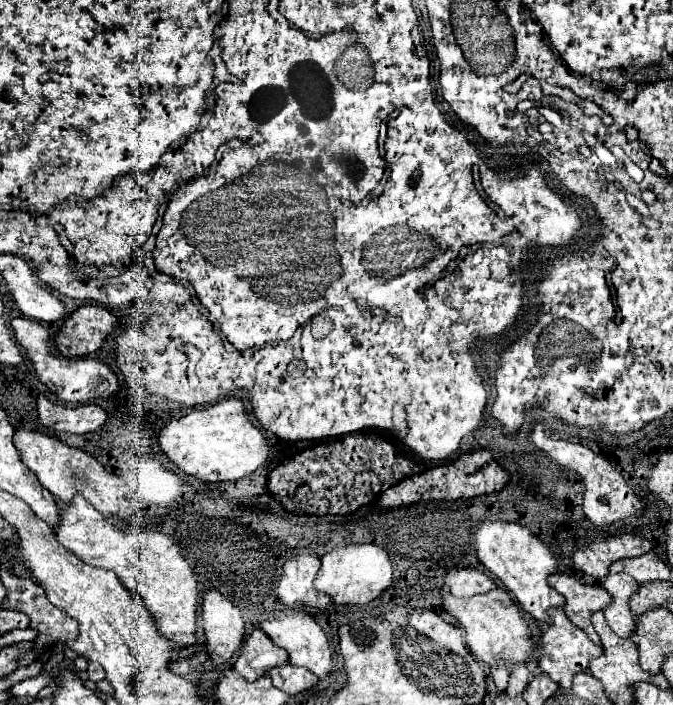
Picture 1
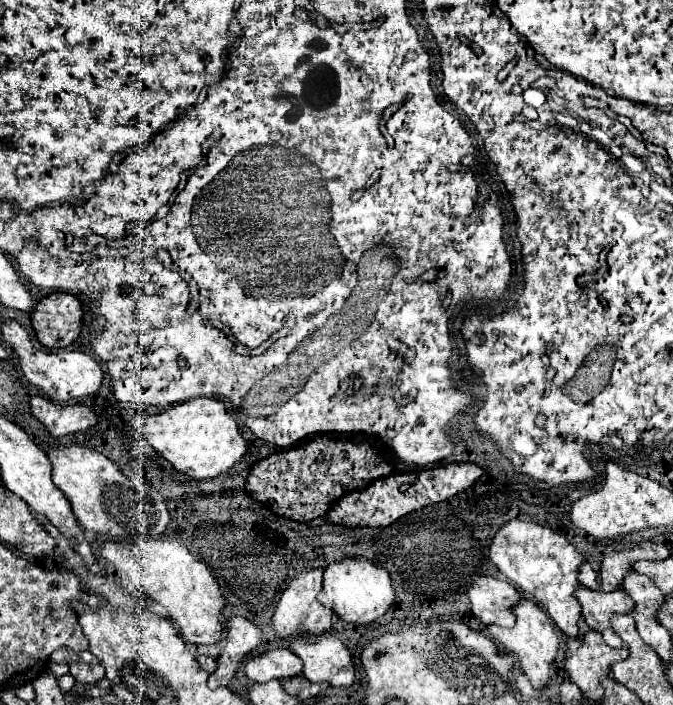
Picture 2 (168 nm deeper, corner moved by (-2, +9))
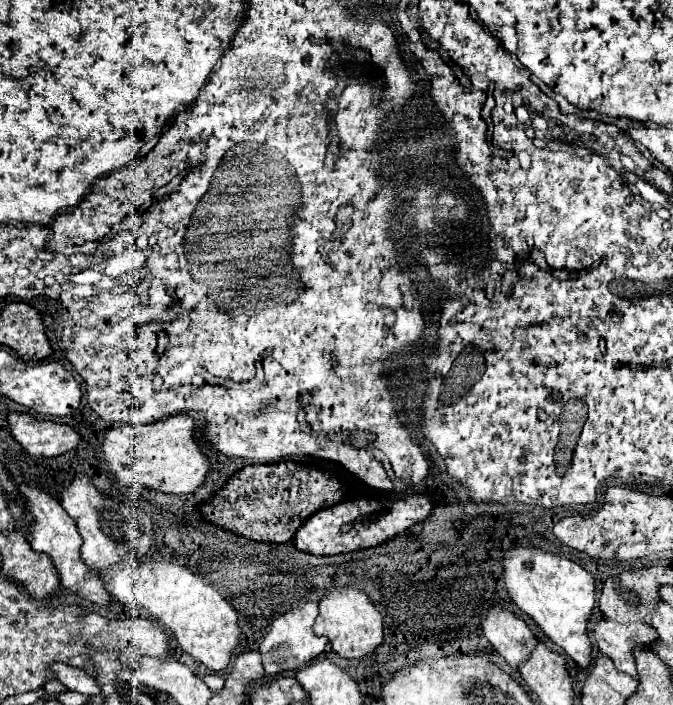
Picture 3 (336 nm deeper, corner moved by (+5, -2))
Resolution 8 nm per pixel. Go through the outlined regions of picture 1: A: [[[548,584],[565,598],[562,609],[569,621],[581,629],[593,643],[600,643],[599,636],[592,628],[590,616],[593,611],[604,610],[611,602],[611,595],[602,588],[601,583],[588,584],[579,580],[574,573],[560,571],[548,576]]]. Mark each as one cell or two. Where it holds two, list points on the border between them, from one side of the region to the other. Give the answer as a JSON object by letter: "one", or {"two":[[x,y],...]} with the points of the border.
{"A":"one"}

